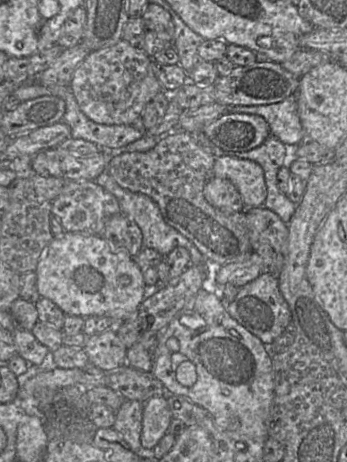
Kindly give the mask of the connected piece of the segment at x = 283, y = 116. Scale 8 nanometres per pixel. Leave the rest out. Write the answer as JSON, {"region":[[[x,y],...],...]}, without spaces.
{"region":[[[292,94],[283,101],[274,104],[234,106],[230,108],[230,112],[263,117],[270,127],[271,135],[287,147],[297,146],[306,140],[297,112],[296,94]]]}

